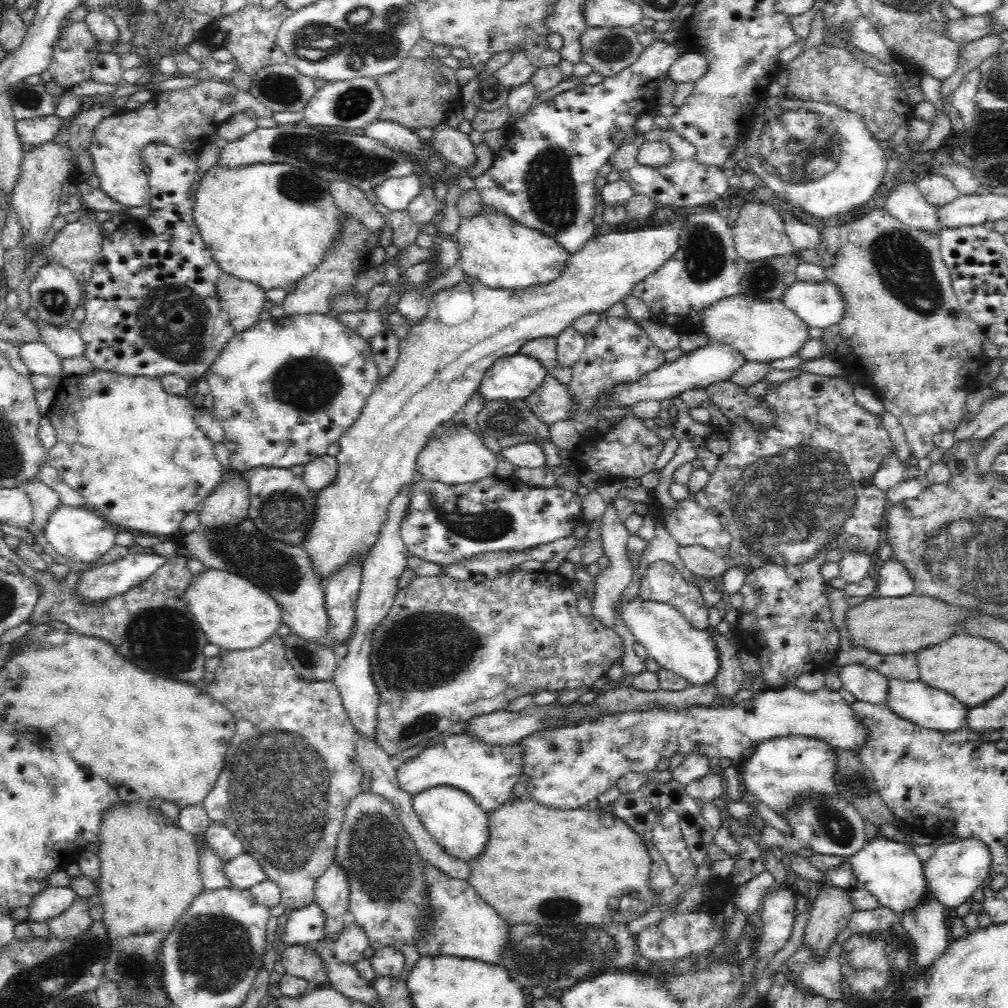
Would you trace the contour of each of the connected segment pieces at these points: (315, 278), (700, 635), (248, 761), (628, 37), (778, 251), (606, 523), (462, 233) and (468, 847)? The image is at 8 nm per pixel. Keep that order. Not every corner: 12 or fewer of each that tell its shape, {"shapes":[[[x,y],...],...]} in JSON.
{"shapes":[[[347,215],[343,239],[322,267],[286,295],[286,315],[329,314],[328,298],[369,267],[357,247],[368,231]],[[671,604],[619,606],[647,656],[690,686],[707,687],[720,653],[708,630]],[[283,639],[229,651],[234,715],[202,806],[292,911],[360,792],[332,681]],[[588,27],[583,61],[604,78],[642,54],[633,27]],[[747,203],[730,228],[748,262],[794,252],[782,216]],[[612,502],[600,538],[609,564],[596,576],[593,613],[614,628],[622,592],[633,581],[631,535]],[[484,214],[455,237],[464,274],[522,291],[563,275],[555,238]],[[468,793],[412,795],[422,825],[446,854],[483,854],[488,813]]]}

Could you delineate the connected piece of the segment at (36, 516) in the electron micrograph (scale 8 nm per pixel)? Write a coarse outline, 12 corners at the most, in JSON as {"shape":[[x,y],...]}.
{"shape":[[40,479],[25,491],[33,506],[33,522],[45,536],[48,519],[61,503]]}

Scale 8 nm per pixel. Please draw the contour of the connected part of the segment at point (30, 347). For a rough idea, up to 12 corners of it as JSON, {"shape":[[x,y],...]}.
{"shape":[[40,340],[16,345],[31,374],[66,377],[62,360]]}

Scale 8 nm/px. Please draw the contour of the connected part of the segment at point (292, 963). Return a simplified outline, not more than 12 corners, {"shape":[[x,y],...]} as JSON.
{"shape":[[311,944],[280,953],[286,973],[325,986],[327,970]]}

